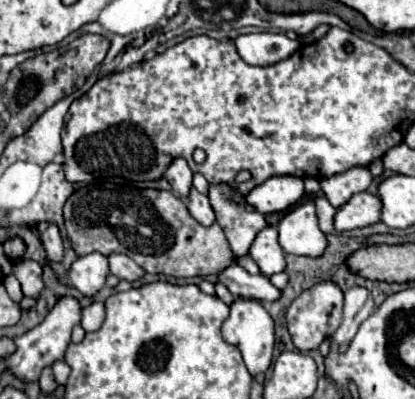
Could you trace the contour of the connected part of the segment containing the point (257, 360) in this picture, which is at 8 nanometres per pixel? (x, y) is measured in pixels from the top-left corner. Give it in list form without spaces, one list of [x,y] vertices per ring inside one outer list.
[[[238,297],[230,305],[230,315],[222,325],[222,337],[226,343],[240,349],[244,363],[246,363],[252,377],[256,377],[258,373],[264,373],[270,367],[272,351],[274,351],[274,321],[270,319],[268,311],[258,301]]]

